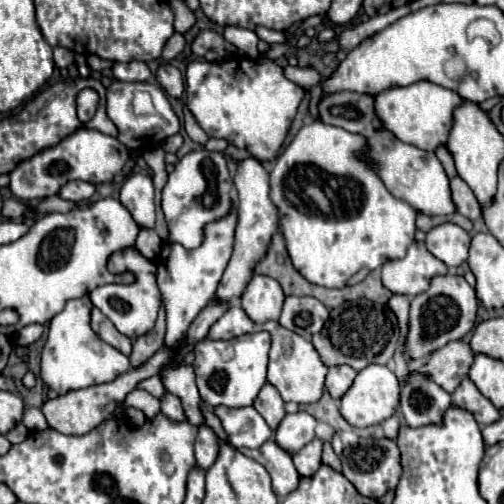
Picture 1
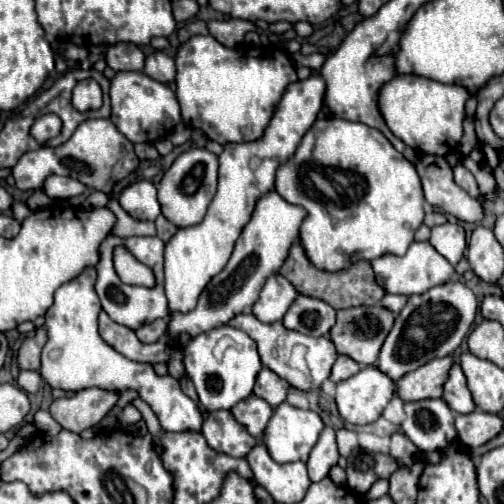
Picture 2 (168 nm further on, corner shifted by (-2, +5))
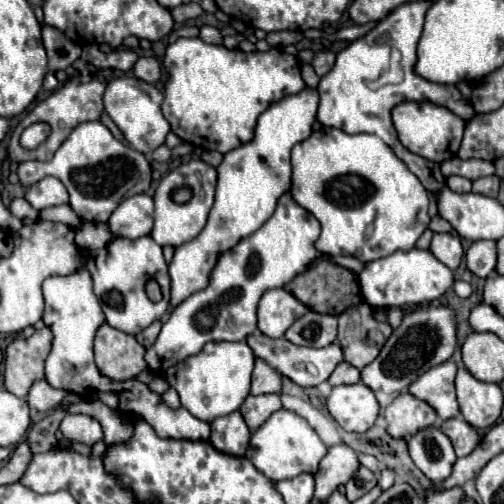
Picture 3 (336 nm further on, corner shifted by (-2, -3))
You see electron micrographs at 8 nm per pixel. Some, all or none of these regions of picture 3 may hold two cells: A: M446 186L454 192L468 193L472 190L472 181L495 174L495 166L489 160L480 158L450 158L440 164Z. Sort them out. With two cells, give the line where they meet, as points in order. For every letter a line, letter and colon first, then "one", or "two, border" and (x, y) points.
A: two, border (446, 178), (456, 174), (467, 177), (471, 181)

